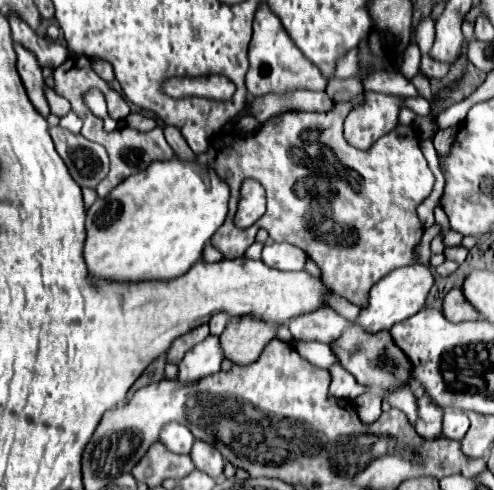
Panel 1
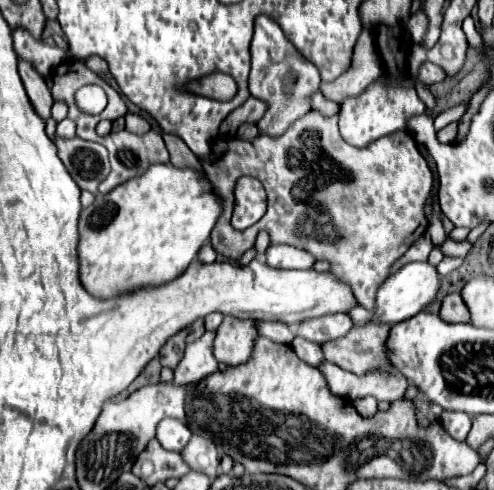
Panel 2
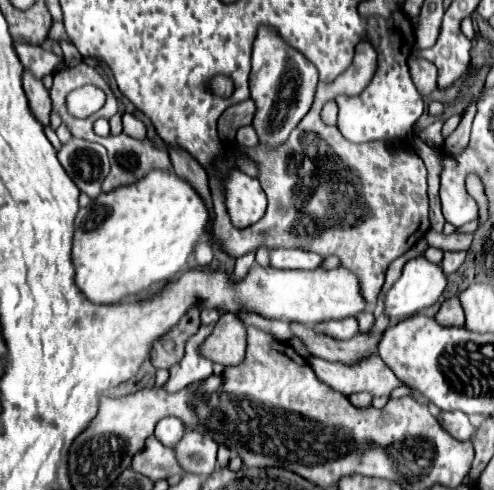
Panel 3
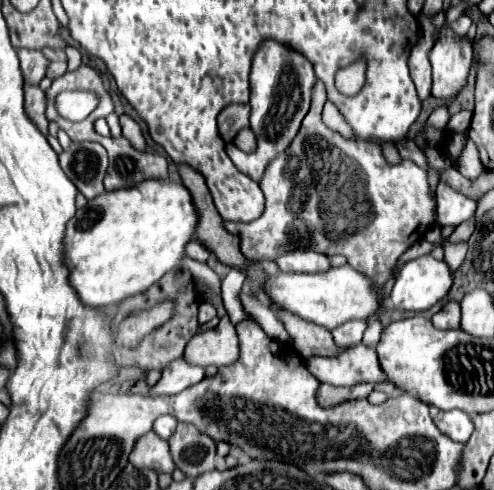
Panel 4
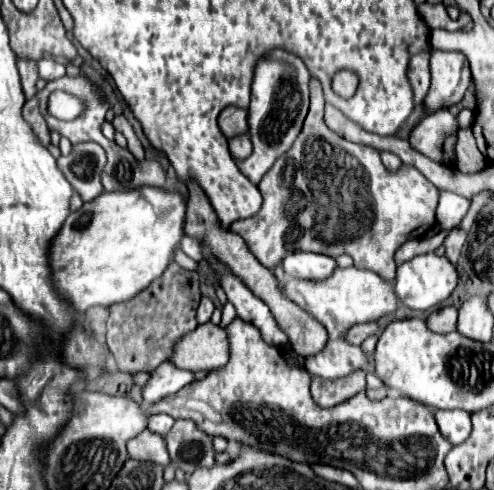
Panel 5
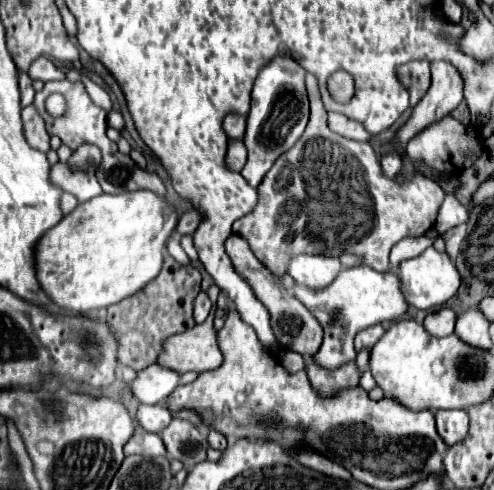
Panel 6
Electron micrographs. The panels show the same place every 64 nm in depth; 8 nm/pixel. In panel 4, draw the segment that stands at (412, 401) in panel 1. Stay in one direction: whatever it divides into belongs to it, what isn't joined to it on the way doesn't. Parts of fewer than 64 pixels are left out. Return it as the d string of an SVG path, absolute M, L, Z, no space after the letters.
M350 346L336 358L308 358L306 366L320 382L332 386L376 386L390 382L386 372L380 368L376 350L368 346Z

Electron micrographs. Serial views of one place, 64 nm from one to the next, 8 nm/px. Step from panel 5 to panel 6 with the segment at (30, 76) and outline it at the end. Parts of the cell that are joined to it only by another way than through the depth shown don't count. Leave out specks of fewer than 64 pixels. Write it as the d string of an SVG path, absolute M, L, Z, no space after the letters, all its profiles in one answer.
M20 70L20 76L18 76L18 80L20 80L22 106L28 106L28 104L32 104L32 100L34 100L34 88L32 88L32 78L28 76L28 72L26 72L26 70Z

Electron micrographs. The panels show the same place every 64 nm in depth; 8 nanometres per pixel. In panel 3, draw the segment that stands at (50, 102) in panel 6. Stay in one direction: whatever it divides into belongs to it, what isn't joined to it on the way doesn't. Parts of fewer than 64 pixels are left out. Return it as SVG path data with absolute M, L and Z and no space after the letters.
M82 86L68 94L68 110L76 118L86 118L98 112L106 102L106 94L98 86Z

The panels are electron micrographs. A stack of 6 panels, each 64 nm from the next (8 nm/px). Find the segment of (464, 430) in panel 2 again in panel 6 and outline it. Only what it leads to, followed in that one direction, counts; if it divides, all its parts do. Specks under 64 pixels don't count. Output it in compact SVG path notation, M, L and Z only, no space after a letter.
M438 410L436 412L436 428L442 436L442 440L452 446L468 434L470 418L466 410Z

